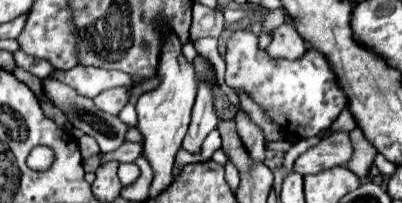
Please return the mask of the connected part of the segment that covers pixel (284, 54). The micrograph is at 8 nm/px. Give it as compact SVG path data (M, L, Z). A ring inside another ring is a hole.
M282 24L274 30L272 34L272 42L266 48L270 56L278 56L278 58L288 58L288 60L296 60L306 52L306 42L298 36L296 28L290 24Z

